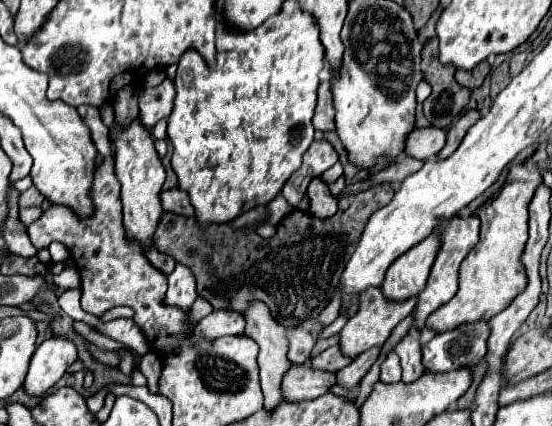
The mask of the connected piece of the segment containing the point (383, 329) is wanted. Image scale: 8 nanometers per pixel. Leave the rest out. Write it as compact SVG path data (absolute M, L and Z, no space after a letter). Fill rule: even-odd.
M369 288L361 294L361 306L359 312L345 324L345 328L341 330L341 350L345 356L355 358L361 352L373 348L373 346L381 346L393 332L393 328L413 312L417 304L417 298L407 298L403 302L391 302L383 296L383 292L379 288Z

